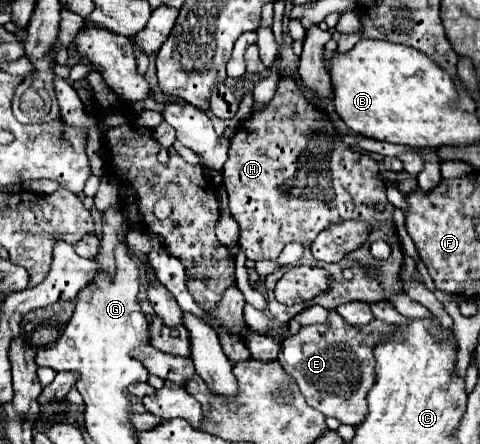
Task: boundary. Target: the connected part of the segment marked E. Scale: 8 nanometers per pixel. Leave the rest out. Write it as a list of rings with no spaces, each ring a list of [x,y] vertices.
[[[329,311],[327,325],[301,327],[295,337],[287,337],[277,361],[297,381],[309,407],[317,409],[325,417],[335,417],[341,423],[357,427],[365,417],[365,411],[369,411],[365,395],[375,383],[373,347],[385,331],[389,331],[389,323],[385,321],[373,319],[361,329],[345,323],[337,311]]]

